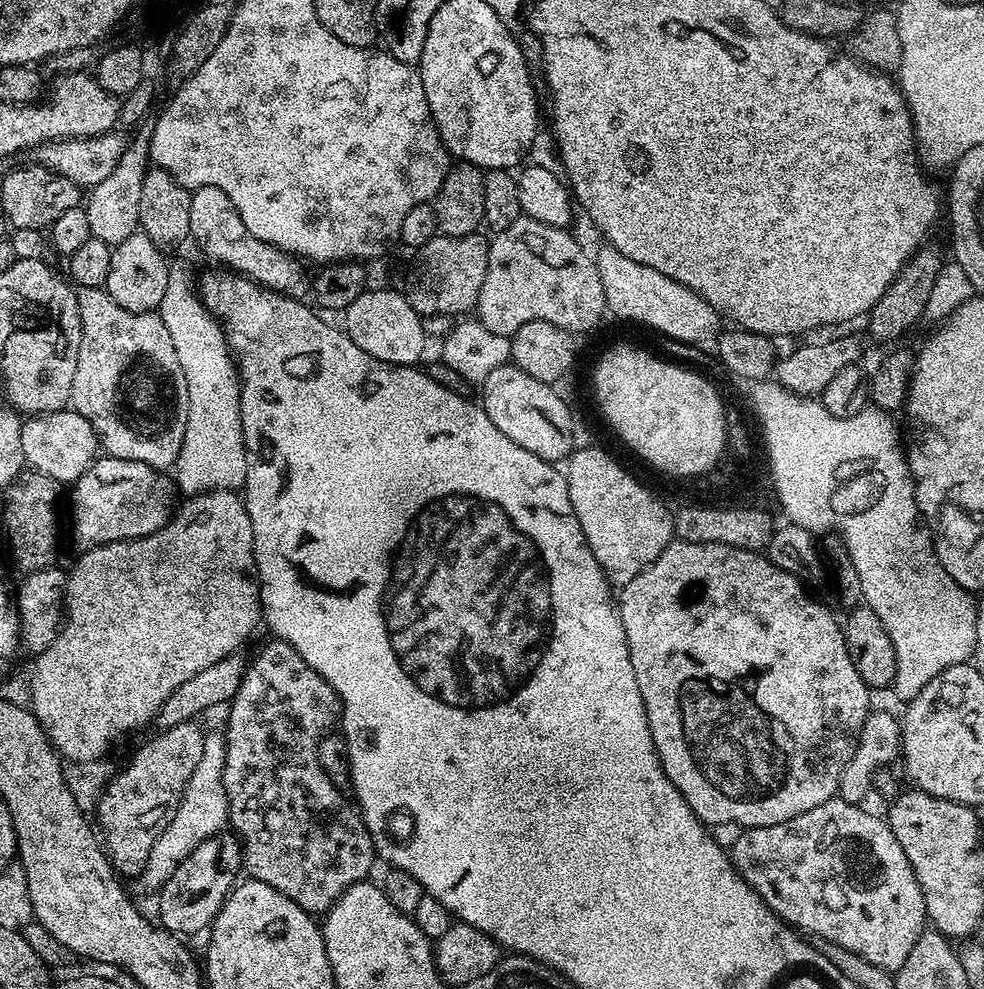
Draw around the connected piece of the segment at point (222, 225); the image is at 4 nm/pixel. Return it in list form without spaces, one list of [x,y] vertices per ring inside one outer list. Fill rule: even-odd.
[[[202,186],[193,189],[190,202],[189,237],[210,258],[230,266],[231,271],[245,274],[261,287],[279,292],[280,295],[301,299],[310,290],[310,280],[302,268],[303,263],[272,244],[263,243],[246,230],[240,220],[237,207],[222,190],[216,186]]]

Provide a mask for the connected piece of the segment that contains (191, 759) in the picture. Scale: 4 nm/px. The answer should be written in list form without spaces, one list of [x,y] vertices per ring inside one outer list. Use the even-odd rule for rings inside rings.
[[[189,722],[174,726],[156,734],[149,744],[144,744],[132,756],[132,761],[113,775],[104,785],[103,792],[95,804],[94,816],[100,819],[99,831],[102,833],[102,844],[112,861],[112,867],[121,877],[139,877],[148,865],[150,850],[154,842],[166,830],[166,826],[174,818],[180,800],[184,797],[184,788],[198,768],[198,760],[202,757],[205,733],[200,732],[196,722]]]

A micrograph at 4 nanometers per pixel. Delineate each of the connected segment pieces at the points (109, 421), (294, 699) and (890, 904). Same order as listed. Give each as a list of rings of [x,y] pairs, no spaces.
[[[104,288],[79,289],[76,305],[80,315],[80,349],[76,359],[76,373],[74,374],[74,386],[72,387],[70,401],[71,407],[78,414],[82,414],[82,418],[86,418],[90,422],[90,426],[94,426],[99,443],[107,455],[117,456],[123,460],[142,462],[151,468],[171,469],[175,465],[176,459],[180,456],[182,442],[186,434],[188,391],[186,390],[186,374],[182,374],[182,366],[178,362],[178,354],[174,350],[174,341],[170,339],[170,334],[166,331],[166,322],[162,322],[162,318],[156,312],[131,312],[122,306],[118,306],[118,302],[114,302],[114,298]]]
[[[276,638],[271,641],[256,657],[251,657],[250,663],[245,670],[241,685],[238,686],[237,694],[230,701],[228,712],[228,730],[226,729],[227,744],[225,746],[224,764],[224,793],[228,796],[228,824],[231,831],[239,836],[240,843],[244,849],[243,871],[249,877],[258,882],[266,882],[274,890],[278,890],[286,898],[290,898],[296,905],[306,913],[319,914],[327,913],[332,904],[350,886],[359,884],[369,879],[368,871],[372,868],[372,863],[377,863],[378,857],[376,848],[372,845],[372,835],[368,833],[368,828],[364,824],[364,819],[360,817],[359,811],[350,803],[349,797],[341,789],[330,782],[326,770],[318,762],[318,748],[320,740],[329,731],[331,724],[337,723],[342,712],[340,697],[336,691],[322,677],[316,673],[310,665],[300,657],[290,644],[285,644],[283,640]]]
[[[839,798],[822,802],[822,806],[814,806],[814,810],[806,810],[806,814],[798,814],[798,818],[790,818],[790,822],[778,822],[778,826],[762,826],[761,828],[746,828],[739,833],[741,836],[730,847],[730,859],[736,865],[737,872],[742,879],[761,896],[771,912],[775,912],[785,924],[804,934],[821,936],[870,962],[874,966],[882,966],[895,970],[906,962],[910,950],[914,950],[914,942],[918,942],[920,935],[926,931],[926,913],[924,911],[924,892],[916,880],[914,870],[906,858],[906,850],[898,846],[898,838],[890,830],[887,819],[883,815],[875,816],[867,812],[860,804],[851,804]]]

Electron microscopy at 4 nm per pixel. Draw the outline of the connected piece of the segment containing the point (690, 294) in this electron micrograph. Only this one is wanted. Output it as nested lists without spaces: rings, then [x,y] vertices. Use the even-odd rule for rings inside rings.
[[[604,246],[600,253],[595,253],[596,269],[602,278],[604,302],[609,313],[616,316],[636,316],[640,324],[648,328],[657,328],[665,332],[672,340],[681,340],[684,344],[696,344],[707,336],[715,337],[718,314],[701,298],[697,292],[658,274],[650,266],[642,266],[617,248]]]

